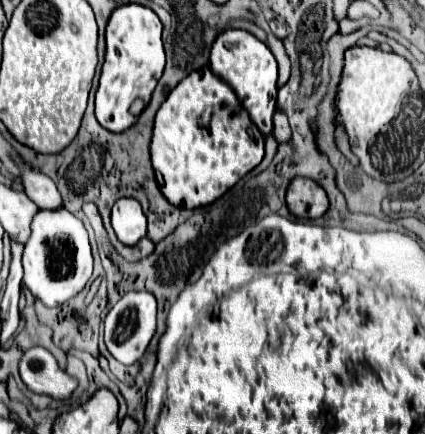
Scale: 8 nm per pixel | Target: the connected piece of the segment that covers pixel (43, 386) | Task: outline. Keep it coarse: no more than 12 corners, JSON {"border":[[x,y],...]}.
{"border":[[43,347],[23,353],[19,375],[33,393],[67,399],[77,381]]}

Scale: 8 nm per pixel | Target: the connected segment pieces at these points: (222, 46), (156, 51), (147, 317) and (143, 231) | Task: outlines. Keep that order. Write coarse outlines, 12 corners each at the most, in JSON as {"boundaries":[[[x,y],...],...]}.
{"boundaries":[[[227,29],[209,67],[263,135],[273,131],[277,61],[249,31]],[[117,7],[95,95],[97,121],[127,131],[165,67],[159,17]],[[125,293],[105,317],[105,345],[137,363],[155,335],[157,303]],[[137,199],[113,205],[111,223],[123,245],[147,235],[147,217]]]}

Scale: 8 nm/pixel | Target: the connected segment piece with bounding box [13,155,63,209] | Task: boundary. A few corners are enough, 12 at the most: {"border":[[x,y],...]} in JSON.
{"border":[[21,155],[13,161],[31,201],[41,209],[63,205],[55,183]]}

